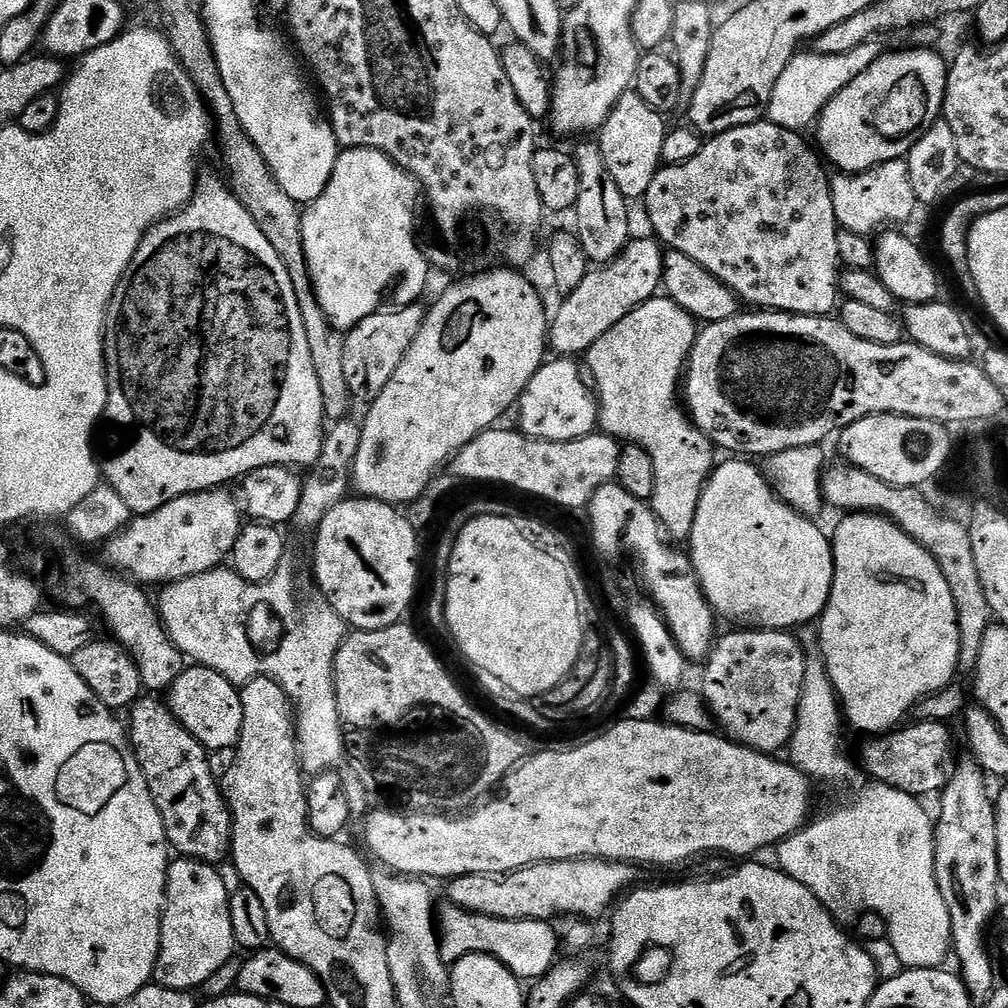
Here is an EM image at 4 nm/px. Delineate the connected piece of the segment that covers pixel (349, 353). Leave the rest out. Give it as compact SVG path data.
M412 303L407 307L397 307L397 312L376 311L346 332L342 350L343 373L346 374L346 384L349 386L349 394L353 401L371 402L378 398L378 394L382 394L382 390L386 390L386 382L394 378L394 370L398 370L402 358L406 358L406 350L410 350L410 342L418 338L418 330L422 326L425 314L425 309L420 307L419 303Z

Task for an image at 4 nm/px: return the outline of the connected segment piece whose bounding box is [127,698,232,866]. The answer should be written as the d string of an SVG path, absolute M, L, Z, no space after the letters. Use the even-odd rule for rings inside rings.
M141 698L132 705L127 716L132 752L140 763L154 806L158 806L158 814L162 814L169 849L186 860L219 865L232 846L232 810L224 798L217 773L216 776L212 773L208 749L174 718L163 699Z

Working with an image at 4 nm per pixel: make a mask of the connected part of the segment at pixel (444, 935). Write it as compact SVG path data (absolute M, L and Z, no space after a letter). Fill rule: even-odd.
M451 902L445 903L445 905L437 913L440 953L444 964L451 966L470 953L486 953L498 958L521 981L534 982L548 973L557 963L560 936L549 921L498 919L496 916L468 912Z

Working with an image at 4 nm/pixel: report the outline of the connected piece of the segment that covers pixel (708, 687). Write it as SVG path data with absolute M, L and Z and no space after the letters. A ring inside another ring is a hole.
M754 628L732 630L717 635L711 652L703 661L704 677L698 685L704 703L707 704L712 719L719 731L735 744L745 744L755 752L780 754L792 743L792 731L796 729L798 702L802 698L802 681L806 679L806 651L788 630L774 628Z

